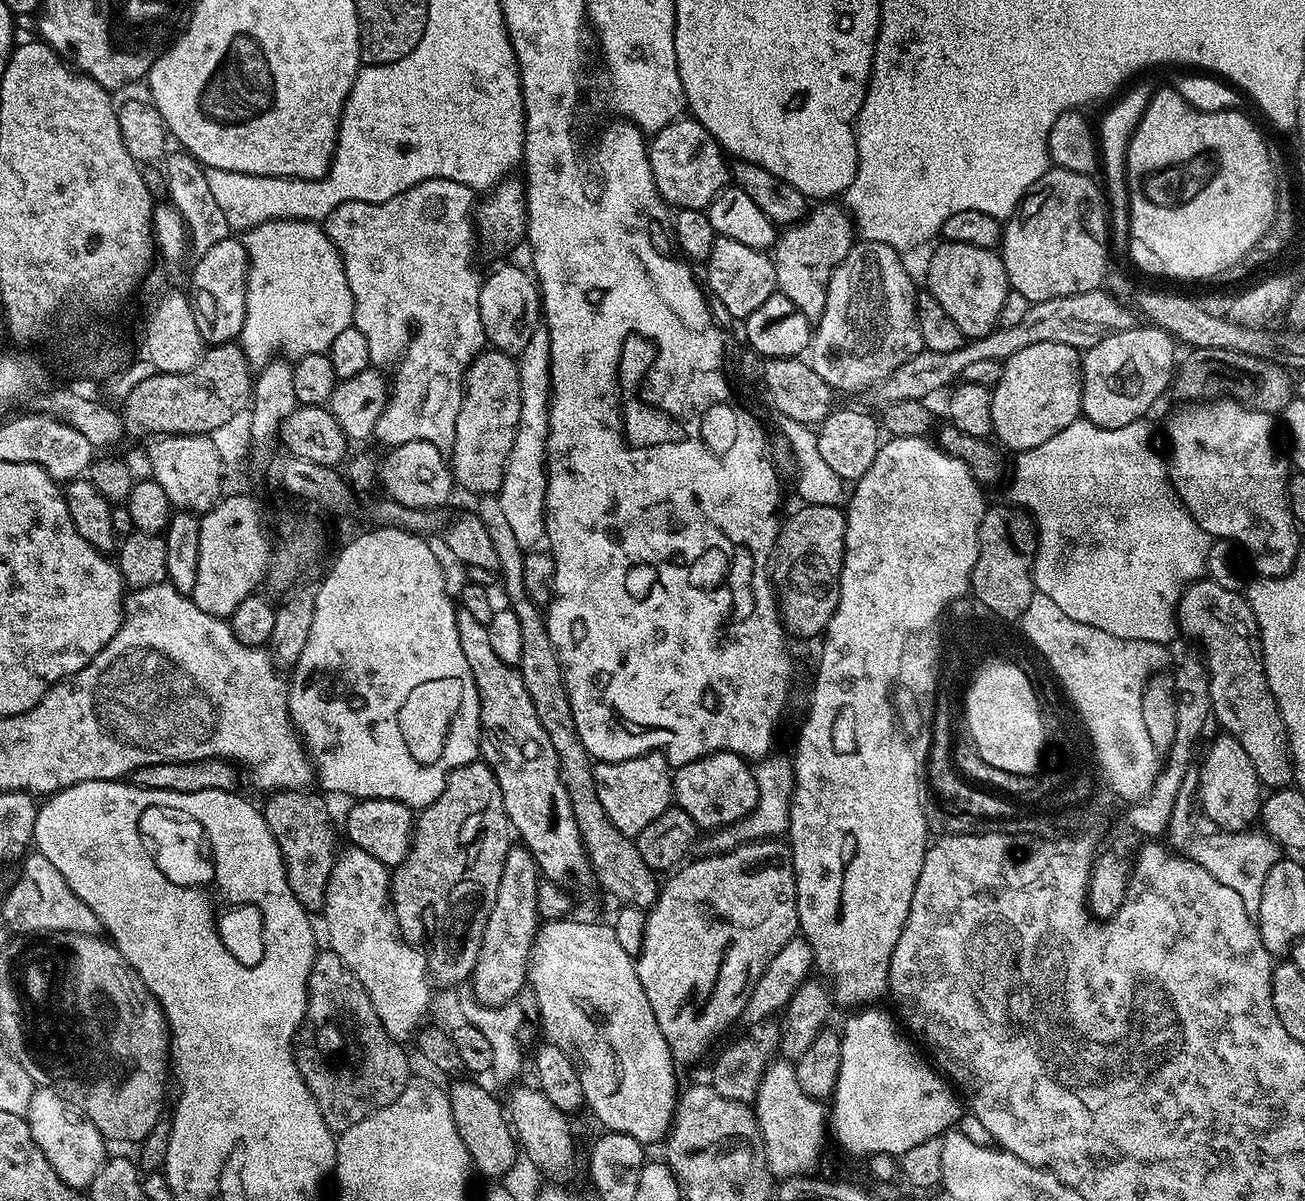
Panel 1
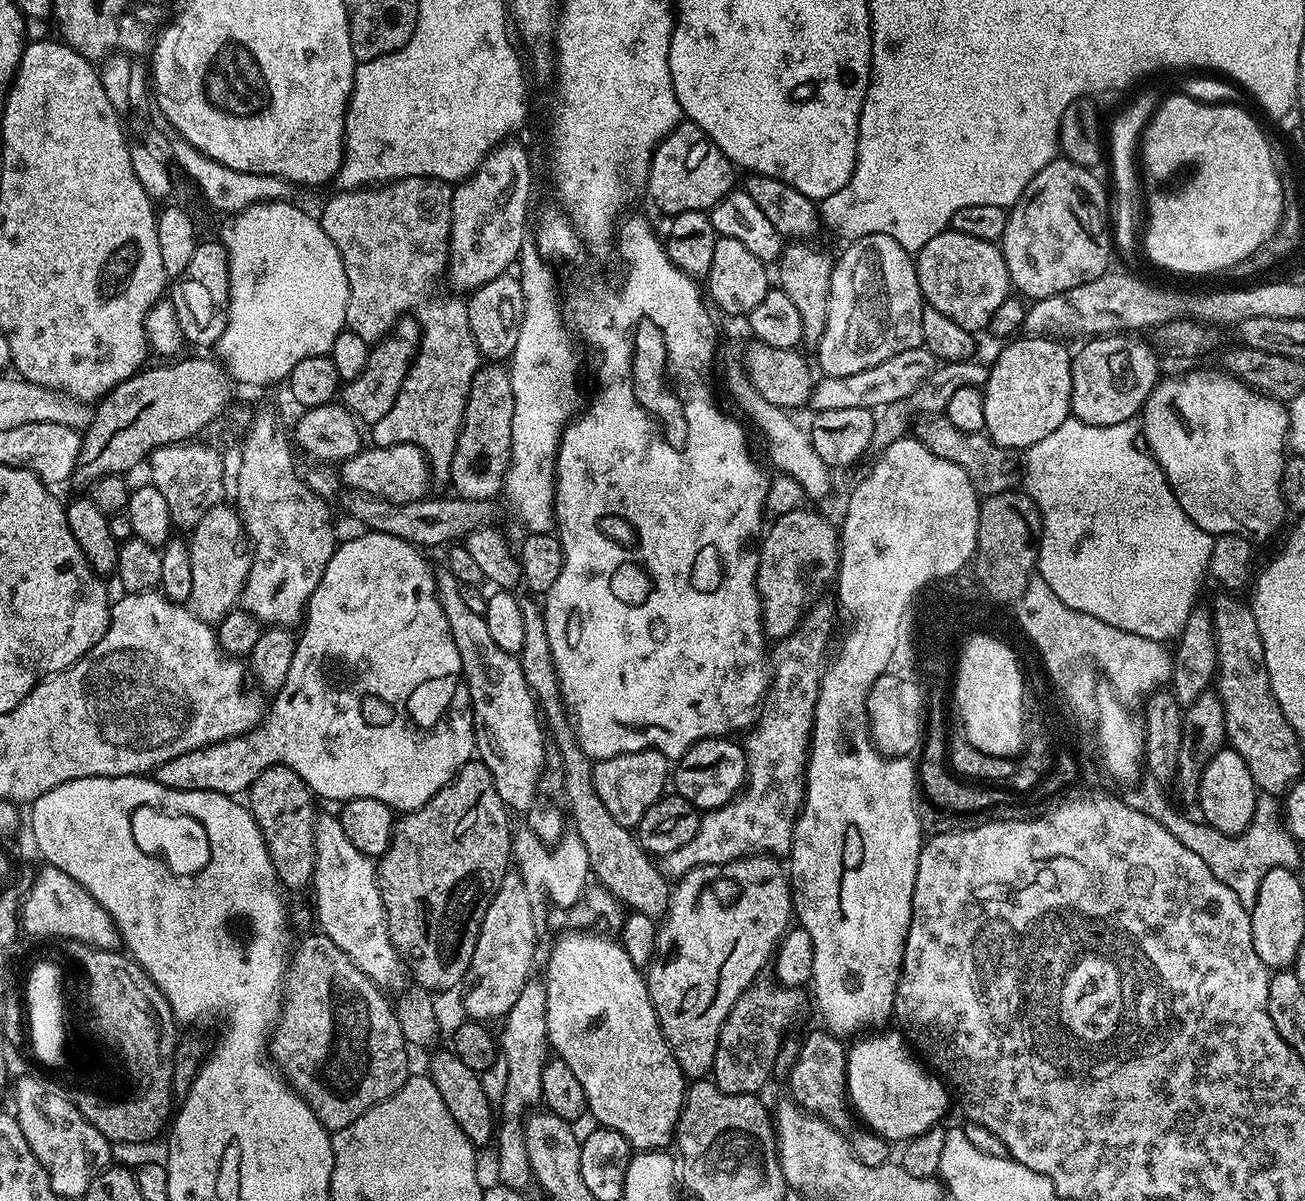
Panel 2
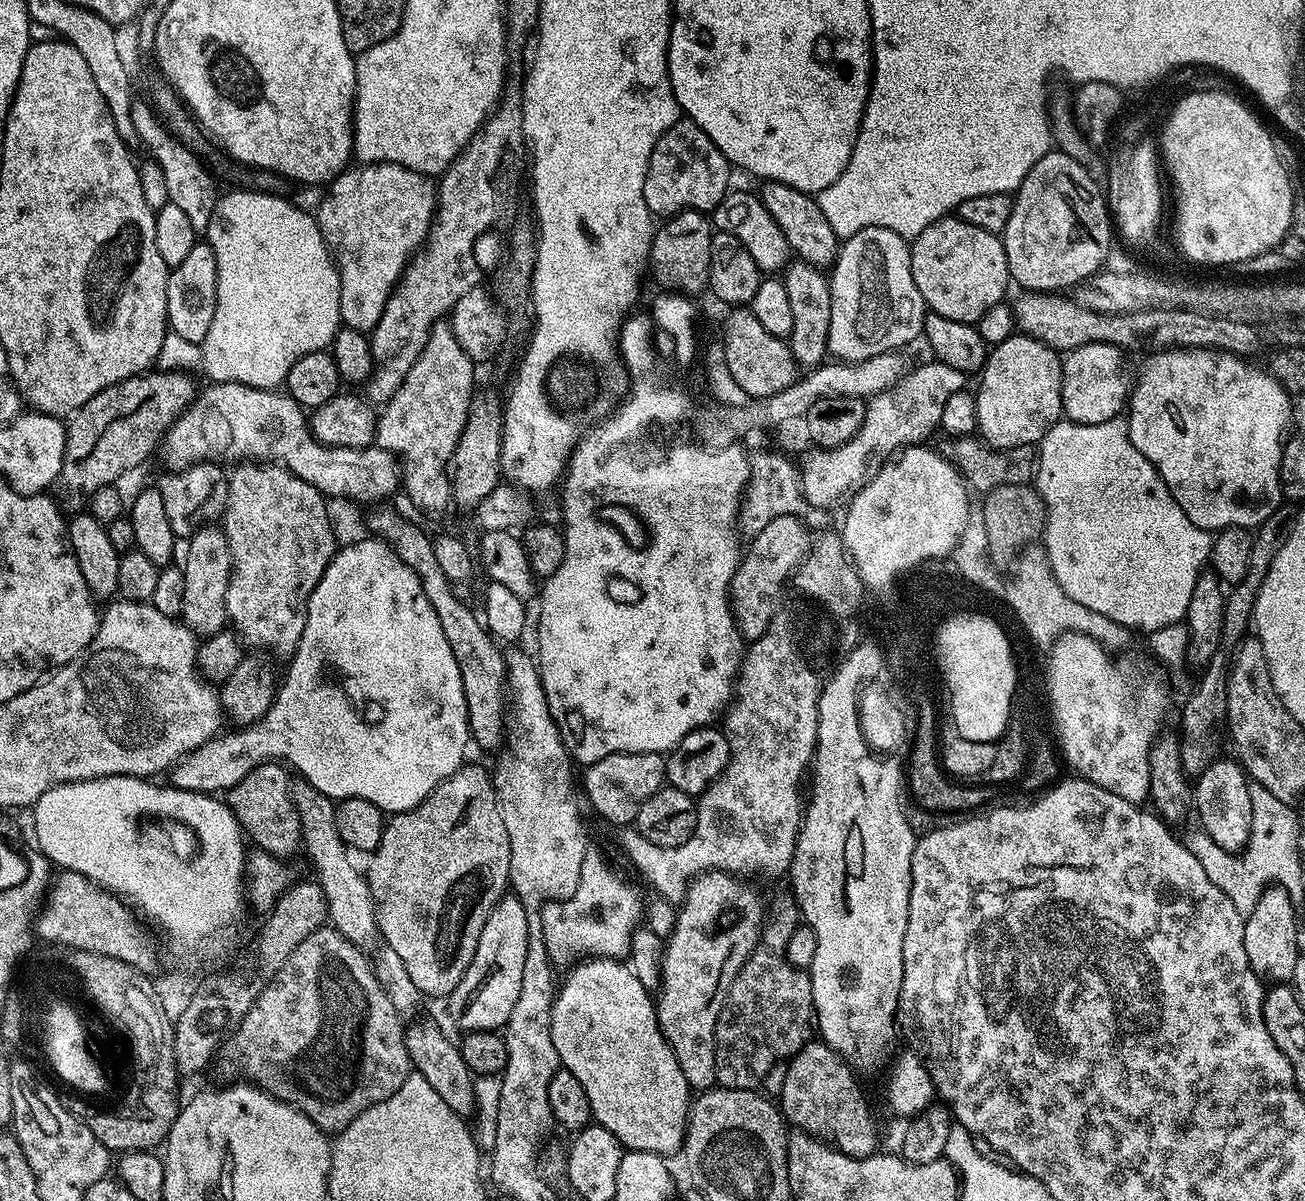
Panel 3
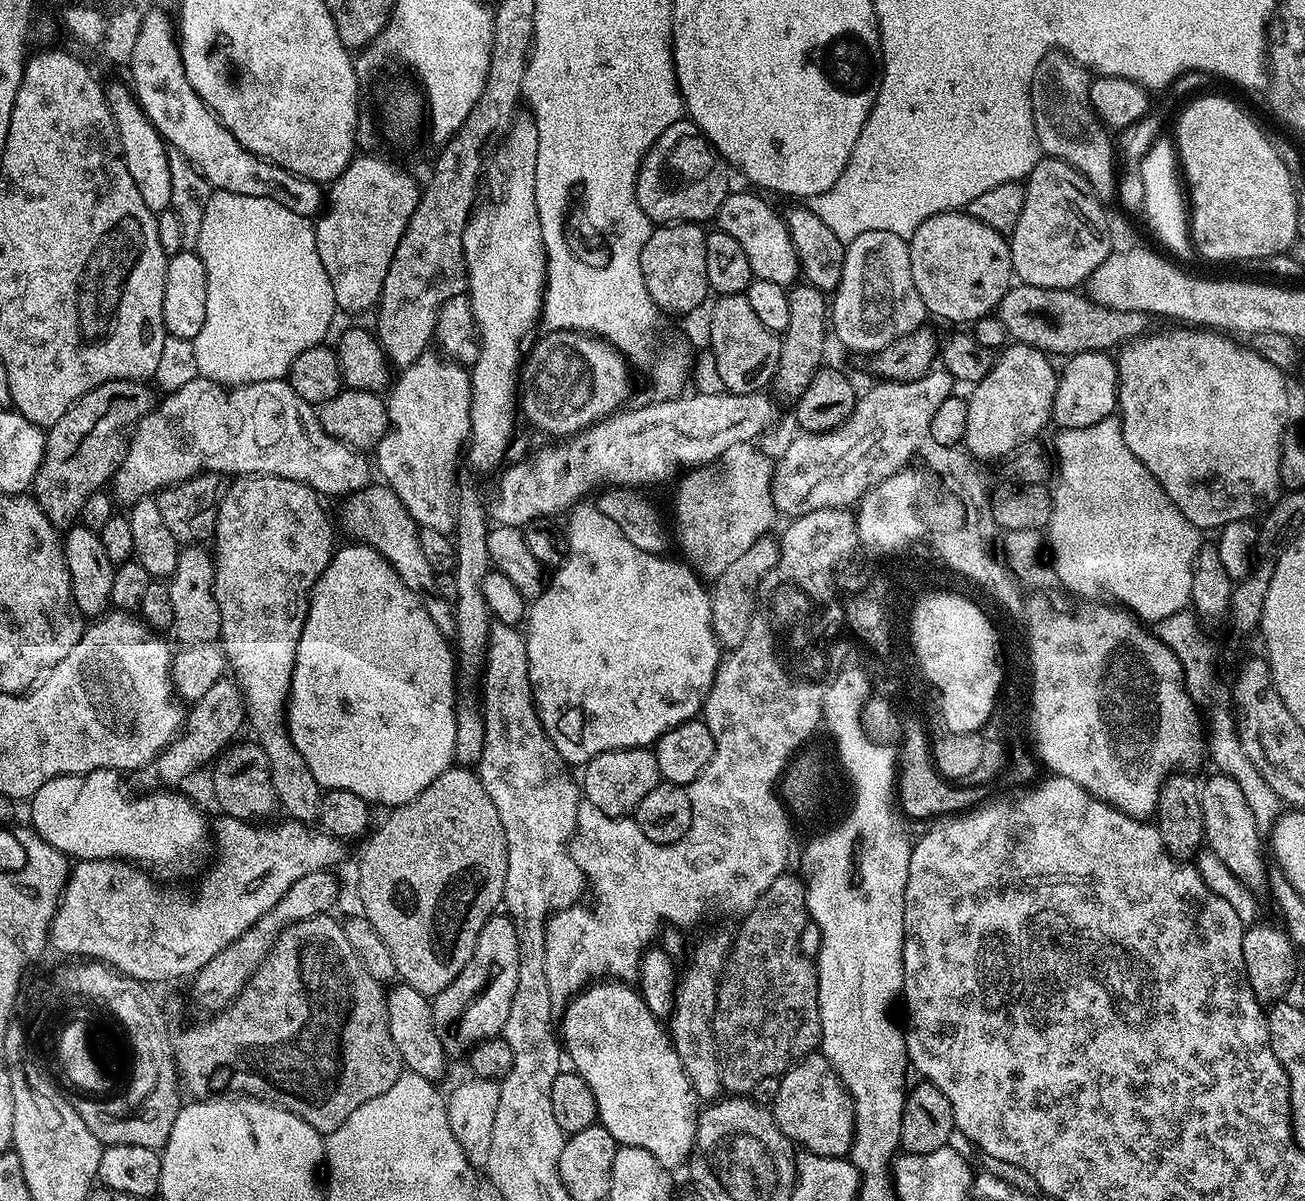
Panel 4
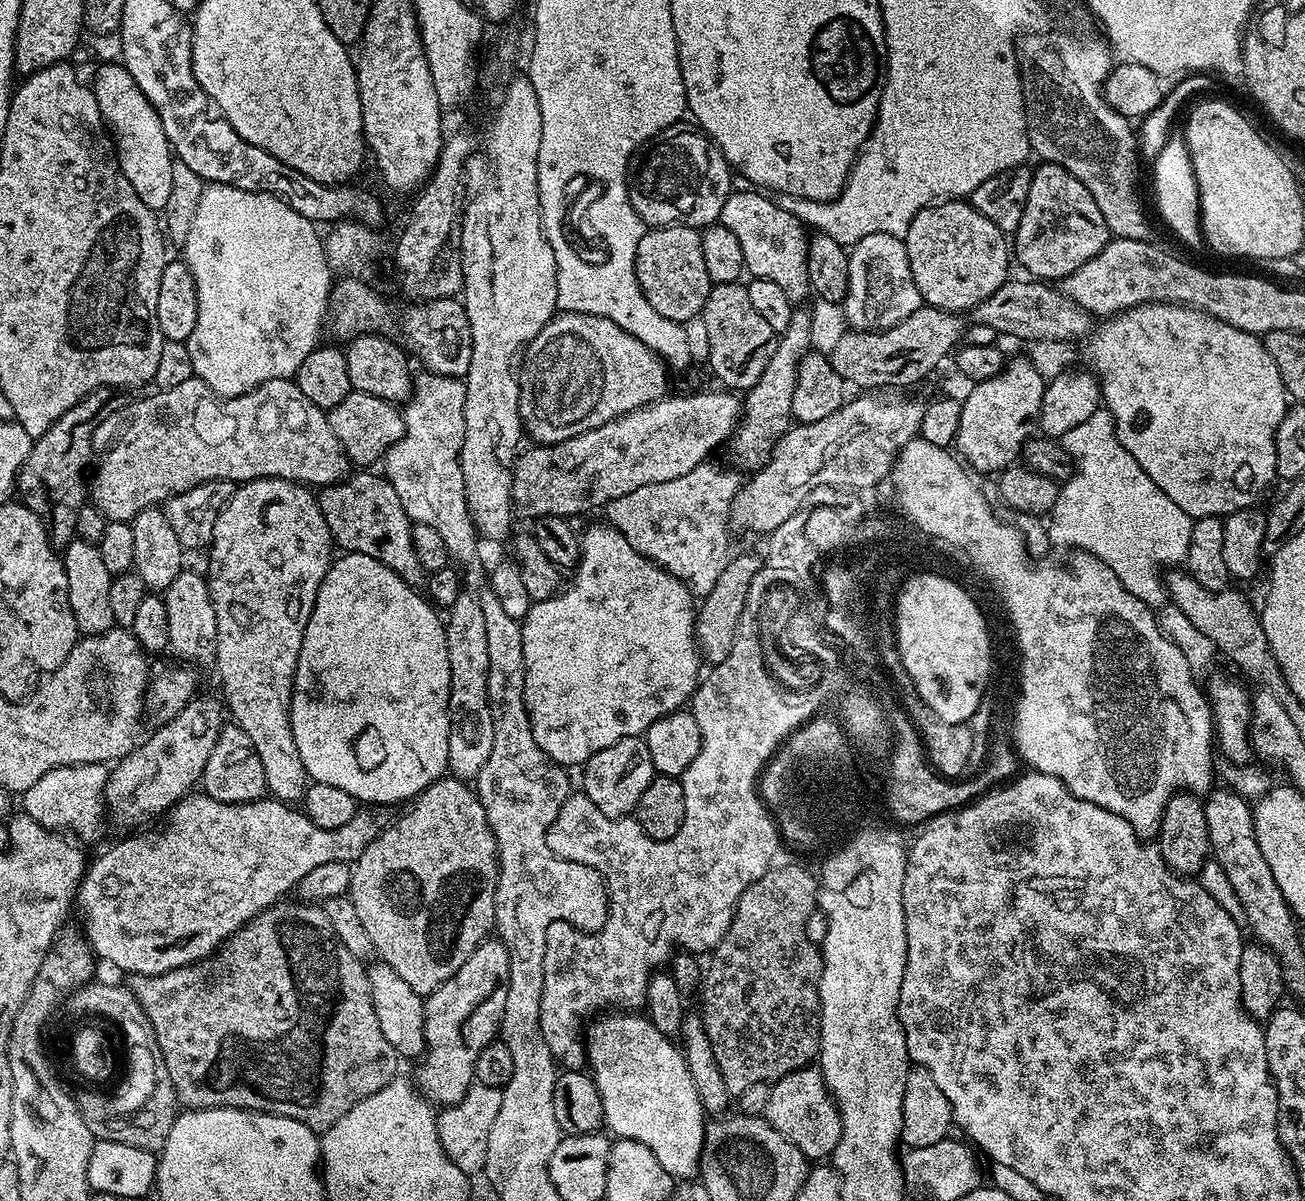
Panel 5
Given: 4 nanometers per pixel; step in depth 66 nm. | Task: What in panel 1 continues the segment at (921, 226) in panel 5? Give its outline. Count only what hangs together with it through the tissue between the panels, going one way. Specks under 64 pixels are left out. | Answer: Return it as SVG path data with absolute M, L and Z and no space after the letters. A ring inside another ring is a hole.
M953 240L941 243L941 248L928 260L926 290L946 310L946 314L962 330L968 340L981 340L1000 323L1002 302L1010 291L1004 261L991 248L970 246Z

